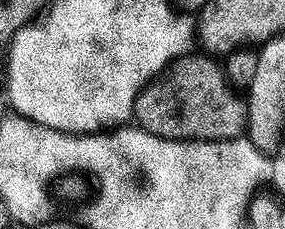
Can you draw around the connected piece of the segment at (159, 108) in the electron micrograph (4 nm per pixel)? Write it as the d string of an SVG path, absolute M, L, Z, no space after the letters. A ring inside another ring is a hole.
M208 54L181 56L163 78L143 88L132 111L135 123L150 134L167 140L230 140L245 135L248 105L232 89L228 76Z

